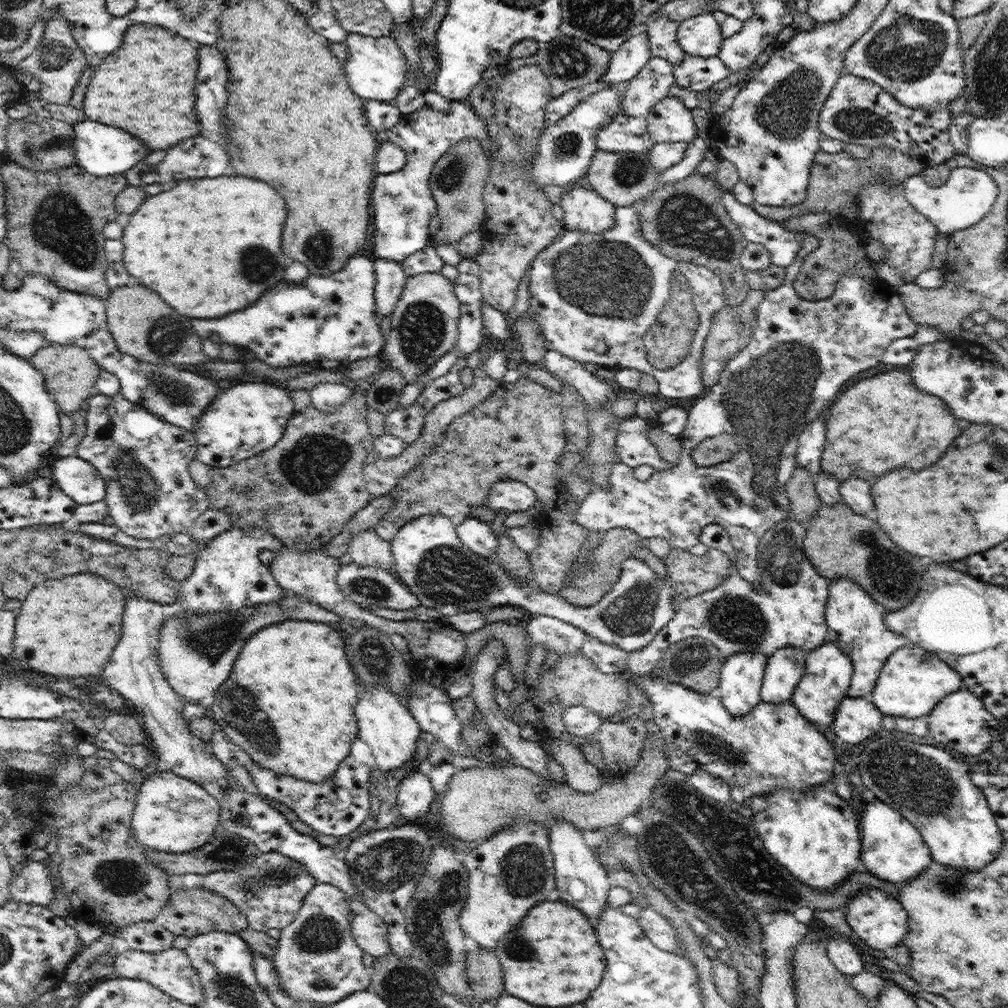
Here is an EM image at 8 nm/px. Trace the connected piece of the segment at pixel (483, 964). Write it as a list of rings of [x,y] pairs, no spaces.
[[[482,948],[467,952],[467,982],[474,991],[476,998],[483,1001],[498,998],[504,992],[502,968],[494,950]]]

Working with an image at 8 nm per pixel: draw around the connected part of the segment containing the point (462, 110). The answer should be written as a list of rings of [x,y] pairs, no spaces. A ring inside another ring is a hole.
[[[462,101],[452,113],[437,111],[425,106],[410,114],[402,113],[400,122],[386,130],[388,140],[404,150],[405,165],[390,174],[376,174],[372,190],[374,208],[374,254],[382,260],[395,260],[402,263],[408,256],[418,252],[426,245],[429,236],[428,224],[437,214],[429,178],[437,160],[448,149],[464,139],[478,139],[491,161],[491,152],[496,150],[487,135],[485,119],[473,111],[467,101]]]

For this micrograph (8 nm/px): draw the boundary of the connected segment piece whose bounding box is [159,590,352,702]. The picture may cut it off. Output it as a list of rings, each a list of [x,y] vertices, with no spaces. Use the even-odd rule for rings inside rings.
[[[284,590],[283,597],[270,604],[255,604],[255,606],[245,606],[240,610],[217,610],[216,612],[193,612],[187,614],[183,609],[170,610],[170,615],[160,633],[159,663],[161,671],[170,683],[170,686],[181,698],[198,702],[205,696],[215,695],[216,691],[228,680],[232,672],[236,656],[240,648],[246,644],[246,641],[254,632],[270,626],[270,624],[283,623],[287,620],[314,621],[321,623],[334,623],[344,621],[350,624],[352,619],[340,618],[336,613],[325,609],[318,604],[312,604],[306,600],[300,600],[297,594],[291,590]]]

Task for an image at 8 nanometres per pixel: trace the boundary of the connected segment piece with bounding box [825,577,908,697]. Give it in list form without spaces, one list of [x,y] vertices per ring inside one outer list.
[[[846,577],[829,580],[826,603],[827,640],[836,644],[852,661],[853,675],[847,696],[864,697],[872,693],[888,657],[900,647],[907,645],[905,636],[888,630],[885,625],[886,610],[878,604],[859,584]]]

